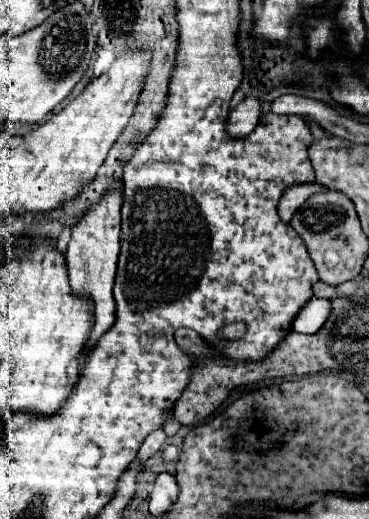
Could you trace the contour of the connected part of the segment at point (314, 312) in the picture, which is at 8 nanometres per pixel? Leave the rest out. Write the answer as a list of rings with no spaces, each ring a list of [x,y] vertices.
[[[312,297],[304,309],[296,315],[294,323],[292,323],[292,329],[296,333],[316,333],[324,321],[328,319],[330,315],[330,303],[328,299],[318,299],[318,297]]]

